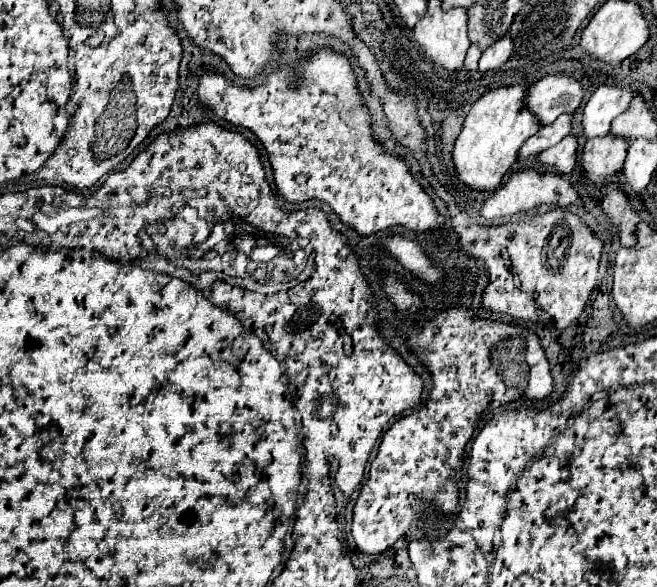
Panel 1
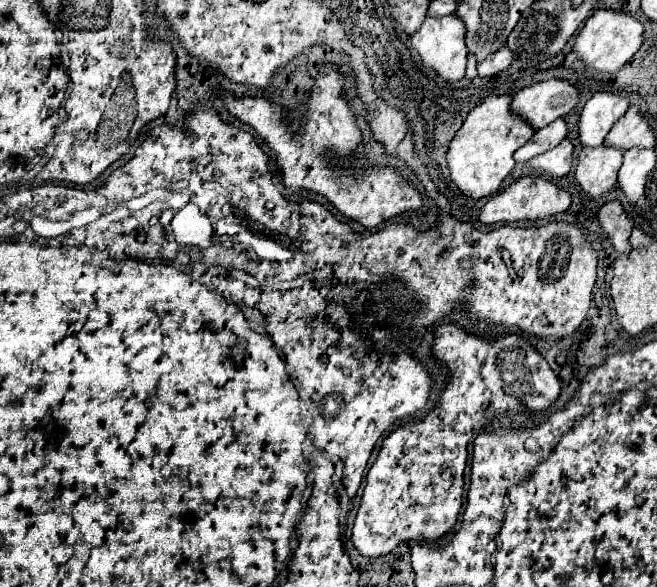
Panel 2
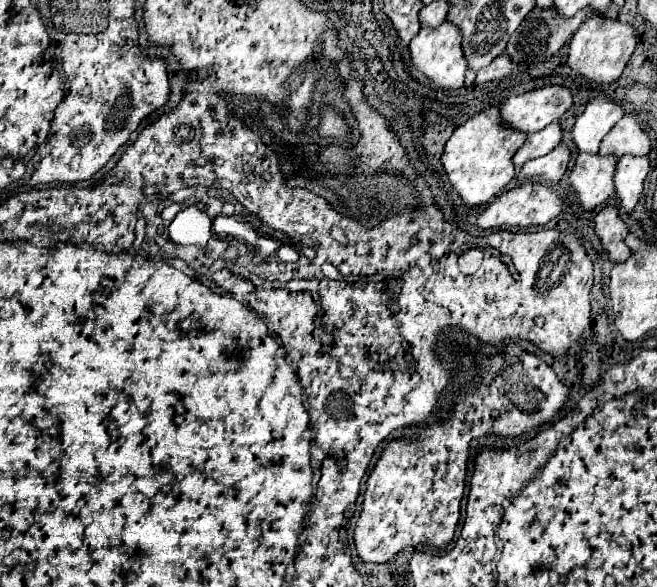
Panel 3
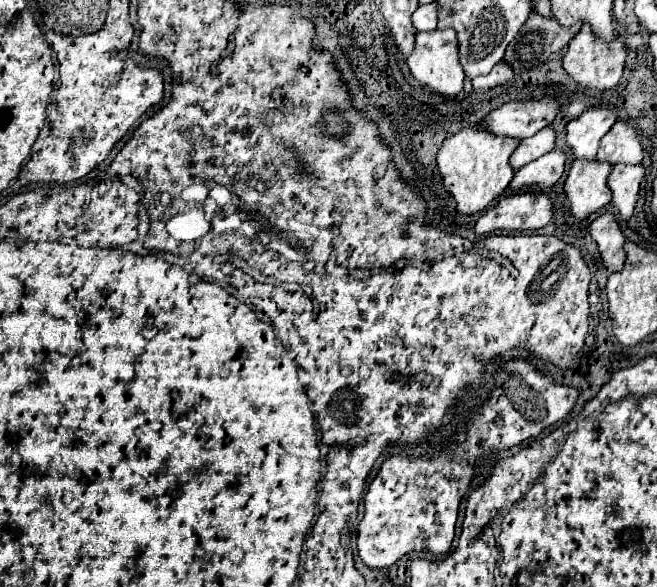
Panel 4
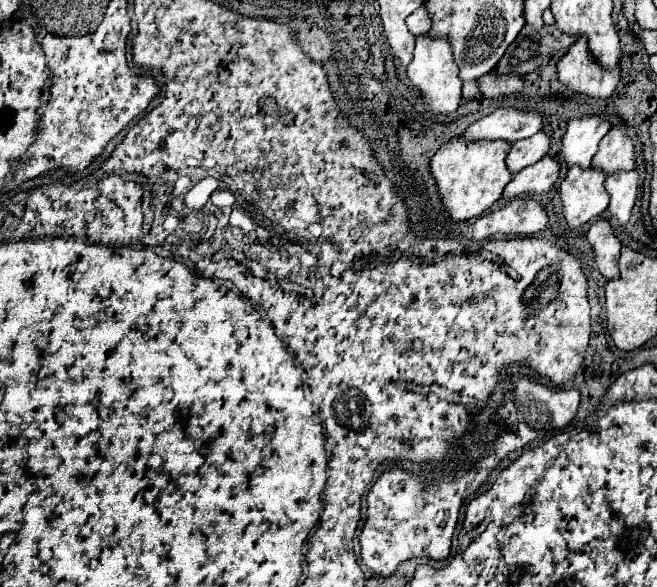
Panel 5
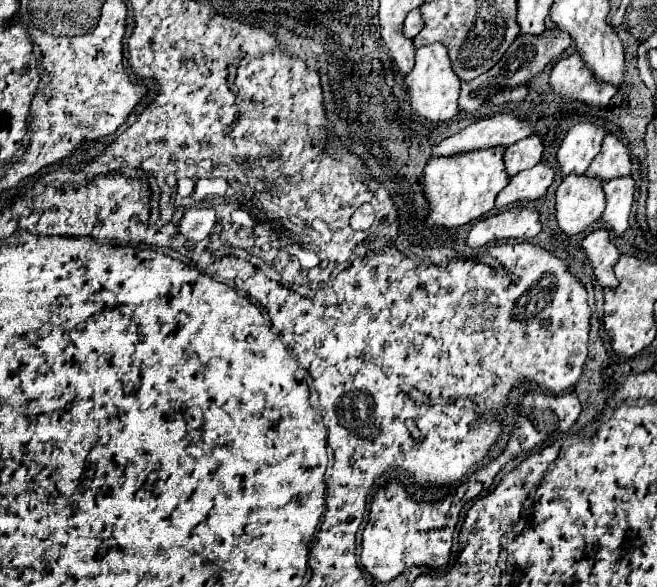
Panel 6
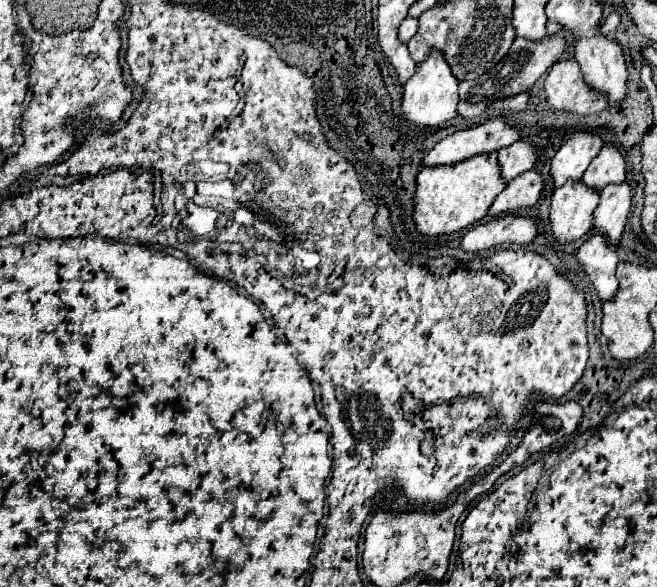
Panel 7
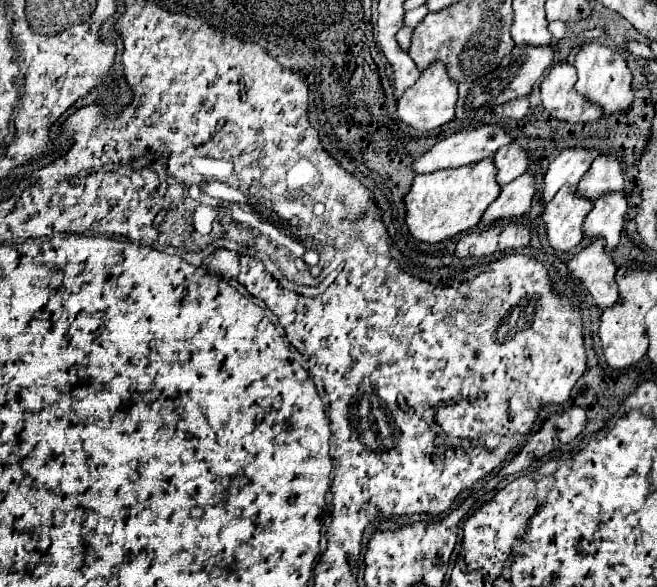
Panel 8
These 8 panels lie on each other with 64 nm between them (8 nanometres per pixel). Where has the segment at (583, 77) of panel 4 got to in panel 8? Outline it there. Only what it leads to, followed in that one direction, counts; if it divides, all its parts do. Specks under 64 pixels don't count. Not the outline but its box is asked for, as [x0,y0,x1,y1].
[540,62,602,124]

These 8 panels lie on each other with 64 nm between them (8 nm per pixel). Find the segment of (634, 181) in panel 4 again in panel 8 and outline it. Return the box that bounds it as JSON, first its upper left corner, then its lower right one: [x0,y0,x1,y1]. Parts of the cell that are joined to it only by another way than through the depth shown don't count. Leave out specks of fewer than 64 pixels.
[582,192,626,250]

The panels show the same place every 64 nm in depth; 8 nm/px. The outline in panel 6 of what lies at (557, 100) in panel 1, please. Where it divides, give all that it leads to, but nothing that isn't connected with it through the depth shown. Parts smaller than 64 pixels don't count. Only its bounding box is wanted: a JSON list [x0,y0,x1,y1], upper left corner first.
[432,114,532,158]

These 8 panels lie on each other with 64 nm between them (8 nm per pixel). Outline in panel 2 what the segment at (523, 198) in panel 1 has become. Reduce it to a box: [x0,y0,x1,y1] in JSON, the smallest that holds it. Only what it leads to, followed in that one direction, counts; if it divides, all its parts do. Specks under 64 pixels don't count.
[480,176,572,224]

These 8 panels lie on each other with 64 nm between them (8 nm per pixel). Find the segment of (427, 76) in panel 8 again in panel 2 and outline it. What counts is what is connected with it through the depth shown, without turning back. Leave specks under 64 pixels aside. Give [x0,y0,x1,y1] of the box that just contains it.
[412,16,466,82]

